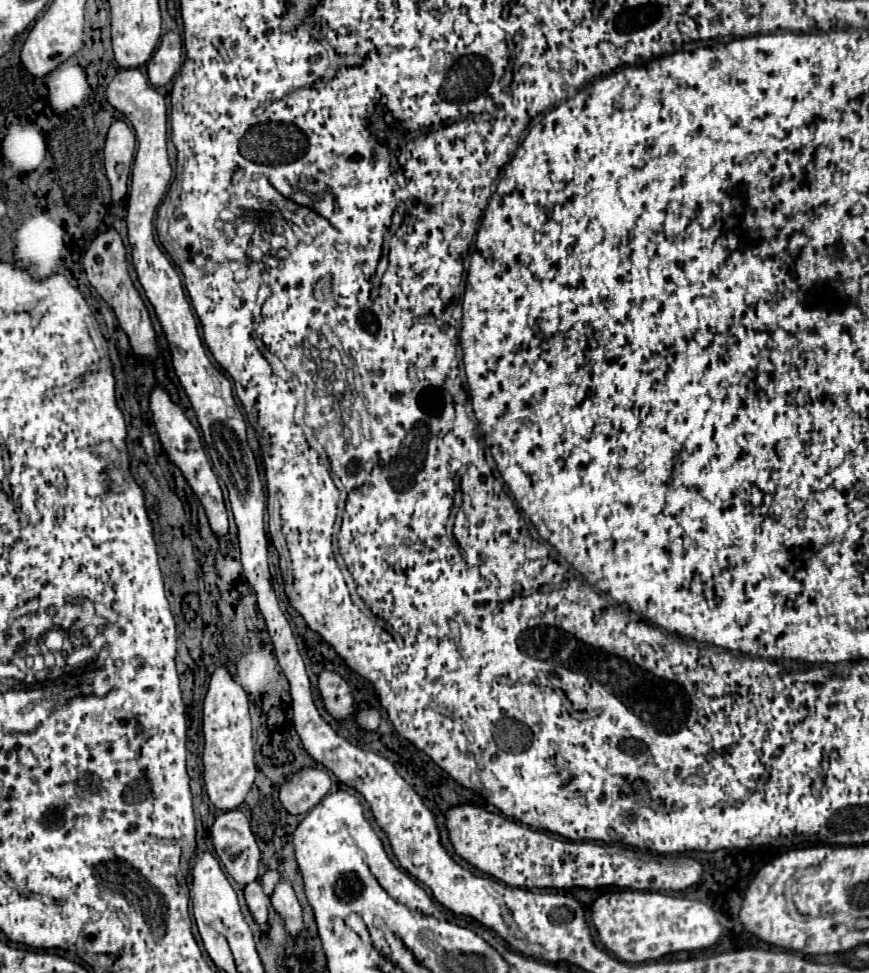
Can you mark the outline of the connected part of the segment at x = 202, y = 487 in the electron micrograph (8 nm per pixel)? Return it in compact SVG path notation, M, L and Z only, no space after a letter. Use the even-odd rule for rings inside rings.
M156 384L150 393L149 405L152 412L152 420L154 420L154 428L158 432L158 440L162 444L162 450L166 454L166 458L180 468L180 472L184 474L186 482L190 484L190 488L194 490L194 494L198 496L198 500L202 502L206 516L210 520L210 528L214 534L228 534L228 512L226 504L224 504L224 496L218 484L216 474L212 472L212 464L206 458L206 452L202 448L200 436L196 432L196 428L192 426L192 422L186 418L184 409L180 405L172 402L166 389L162 384Z

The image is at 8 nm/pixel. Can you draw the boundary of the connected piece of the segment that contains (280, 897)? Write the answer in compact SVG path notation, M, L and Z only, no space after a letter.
M280 882L272 894L274 910L284 918L290 934L298 934L302 930L302 908L296 900L296 894L288 882Z

